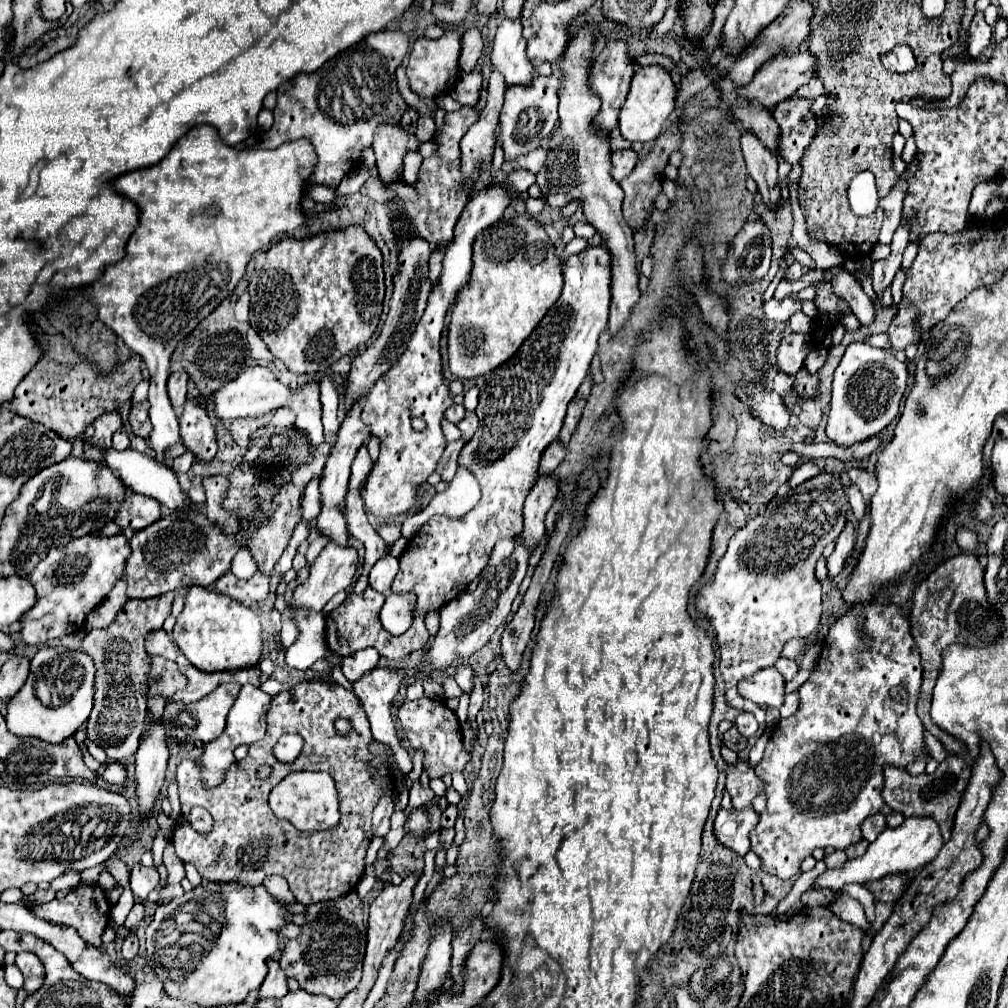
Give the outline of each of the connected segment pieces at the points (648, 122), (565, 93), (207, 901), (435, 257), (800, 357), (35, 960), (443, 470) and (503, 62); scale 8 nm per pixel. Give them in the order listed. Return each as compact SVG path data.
M655 65L639 67L631 79L629 95L619 113L621 137L631 143L633 141L639 141L639 143L655 141L661 135L673 109L675 109L675 87L673 87L671 75L663 67L655 67Z
M587 25L577 27L561 55L561 89L559 89L559 125L547 141L547 161L535 175L541 189L541 199L551 207L565 207L571 201L581 201L583 215L589 225L601 235L603 245L611 253L611 311L609 333L615 335L631 317L633 305L639 301L637 267L633 251L633 229L623 221L623 189L611 177L611 143L609 133L593 129L593 119L601 109L601 99L591 89L589 73L593 59L595 35Z
M203 883L191 893L173 899L169 905L157 907L153 921L147 927L147 955L169 997L203 1007L237 1005L243 1003L251 991L261 987L267 975L265 961L279 951L279 937L275 931L289 923L285 921L285 915L289 913L281 907L281 901L271 897L263 885L243 887L237 883L207 883L205 887Z
M433 251L431 259L429 259L429 281L431 285L435 285L435 281L439 281L439 273L441 273L441 261L443 261L443 251Z
M787 331L777 351L779 369L787 375L795 375L803 367L803 361L811 349L813 349L813 343L809 341L807 335Z
M23 951L23 953L17 953L15 965L21 969L25 977L25 991L35 993L43 985L43 979L45 979L45 969L39 957L31 951Z
M457 439L453 443L447 443L445 451L443 451L443 457L439 459L439 465L437 465L437 471L441 475L441 479L445 483L449 483L457 471L457 459L459 459L459 451L463 447L463 441Z
M505 19L493 41L491 65L495 71L501 71L507 85L525 85L533 79L533 67L525 55L525 39L521 35L521 21Z

